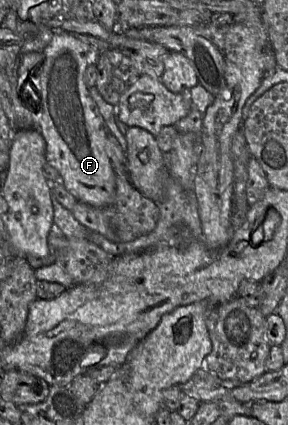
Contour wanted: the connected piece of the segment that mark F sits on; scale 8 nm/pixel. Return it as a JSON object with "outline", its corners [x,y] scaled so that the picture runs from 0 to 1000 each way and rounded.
{"outline":[[[191,80],[146,120],[73,127],[59,160],[63,193],[80,198],[80,188],[101,179],[97,195],[108,193],[139,216],[142,264],[122,304],[139,308],[160,334],[160,384],[205,405],[219,435],[274,475],[323,487],[365,487],[396,473],[403,426],[389,374],[396,341],[410,339],[313,228],[295,195],[299,160],[319,141],[333,146],[344,125],[250,82]]]}

